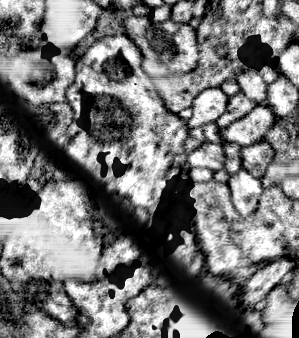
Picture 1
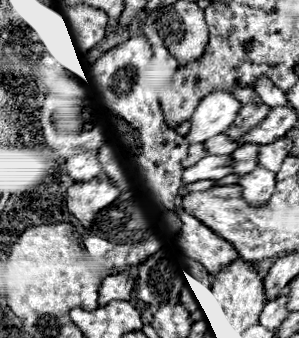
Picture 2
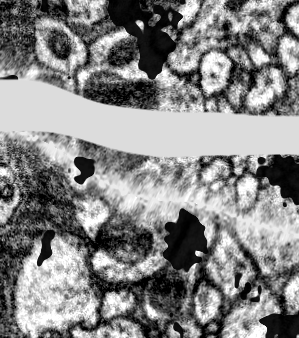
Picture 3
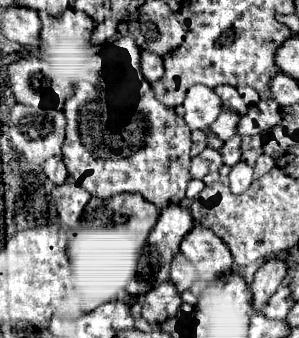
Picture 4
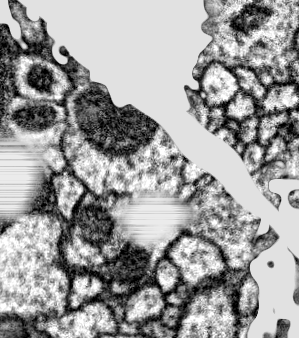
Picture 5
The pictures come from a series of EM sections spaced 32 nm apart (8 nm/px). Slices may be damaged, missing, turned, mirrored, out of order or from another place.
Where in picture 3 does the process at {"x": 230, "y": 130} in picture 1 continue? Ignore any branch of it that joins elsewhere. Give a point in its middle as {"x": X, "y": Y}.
{"x": 268, "y": 86}

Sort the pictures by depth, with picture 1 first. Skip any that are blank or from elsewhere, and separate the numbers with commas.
1, 2, 3, 4, 5

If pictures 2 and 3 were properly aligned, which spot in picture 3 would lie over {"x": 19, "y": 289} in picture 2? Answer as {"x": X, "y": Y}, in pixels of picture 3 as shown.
{"x": 25, "y": 304}

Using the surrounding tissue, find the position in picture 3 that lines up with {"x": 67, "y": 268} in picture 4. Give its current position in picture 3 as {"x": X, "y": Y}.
{"x": 89, "y": 277}

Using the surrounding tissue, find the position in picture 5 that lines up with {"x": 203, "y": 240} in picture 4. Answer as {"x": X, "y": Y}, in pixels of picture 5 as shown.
{"x": 190, "y": 245}

